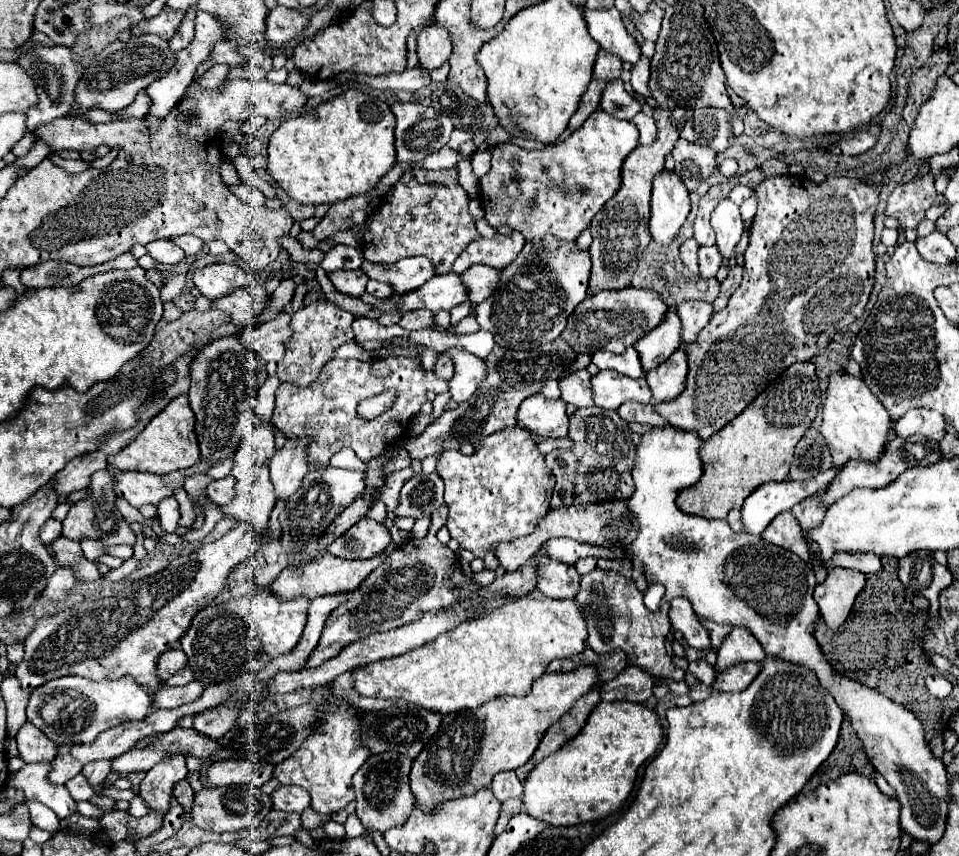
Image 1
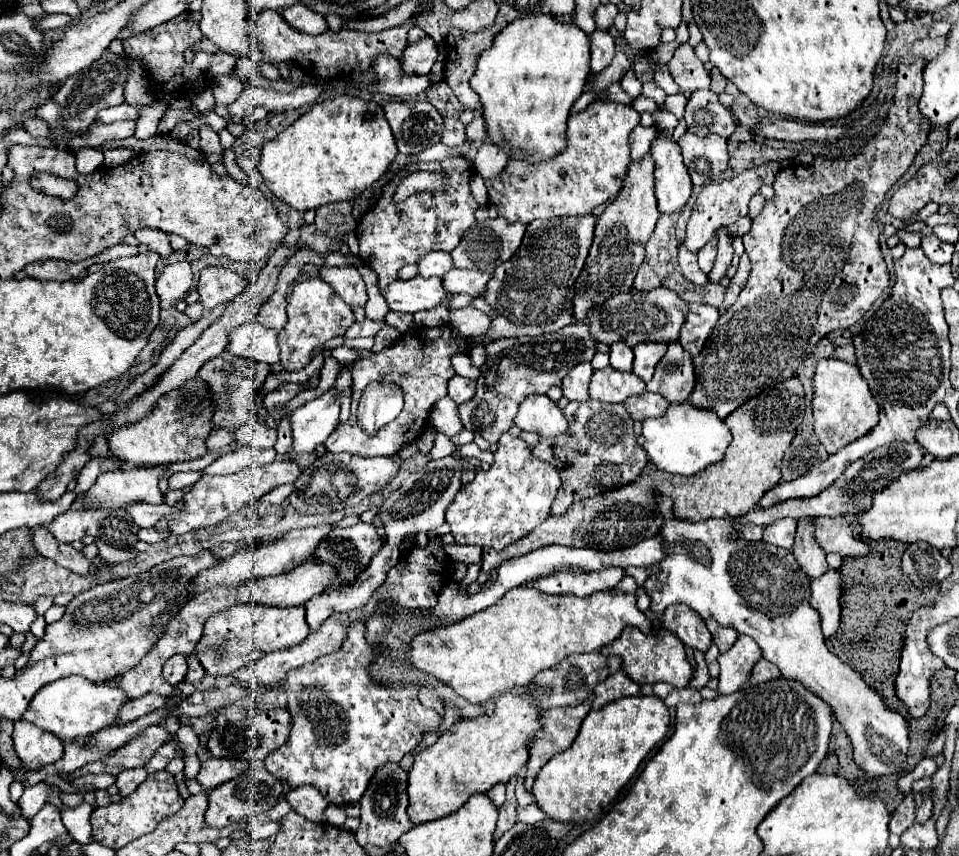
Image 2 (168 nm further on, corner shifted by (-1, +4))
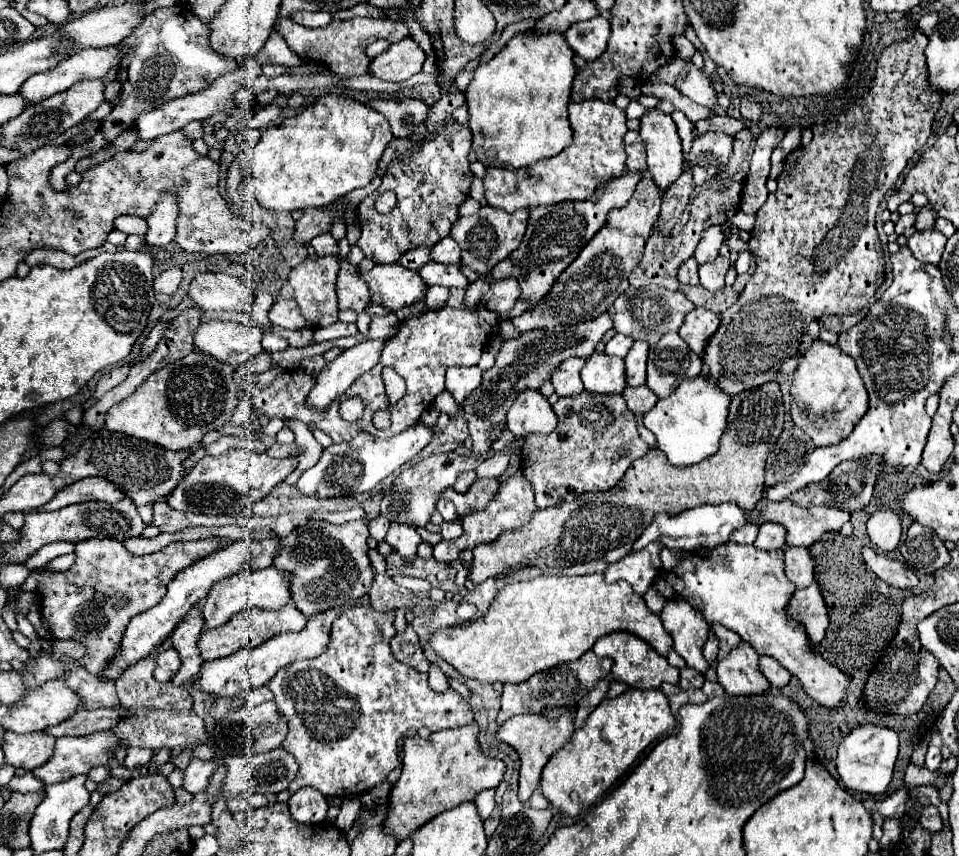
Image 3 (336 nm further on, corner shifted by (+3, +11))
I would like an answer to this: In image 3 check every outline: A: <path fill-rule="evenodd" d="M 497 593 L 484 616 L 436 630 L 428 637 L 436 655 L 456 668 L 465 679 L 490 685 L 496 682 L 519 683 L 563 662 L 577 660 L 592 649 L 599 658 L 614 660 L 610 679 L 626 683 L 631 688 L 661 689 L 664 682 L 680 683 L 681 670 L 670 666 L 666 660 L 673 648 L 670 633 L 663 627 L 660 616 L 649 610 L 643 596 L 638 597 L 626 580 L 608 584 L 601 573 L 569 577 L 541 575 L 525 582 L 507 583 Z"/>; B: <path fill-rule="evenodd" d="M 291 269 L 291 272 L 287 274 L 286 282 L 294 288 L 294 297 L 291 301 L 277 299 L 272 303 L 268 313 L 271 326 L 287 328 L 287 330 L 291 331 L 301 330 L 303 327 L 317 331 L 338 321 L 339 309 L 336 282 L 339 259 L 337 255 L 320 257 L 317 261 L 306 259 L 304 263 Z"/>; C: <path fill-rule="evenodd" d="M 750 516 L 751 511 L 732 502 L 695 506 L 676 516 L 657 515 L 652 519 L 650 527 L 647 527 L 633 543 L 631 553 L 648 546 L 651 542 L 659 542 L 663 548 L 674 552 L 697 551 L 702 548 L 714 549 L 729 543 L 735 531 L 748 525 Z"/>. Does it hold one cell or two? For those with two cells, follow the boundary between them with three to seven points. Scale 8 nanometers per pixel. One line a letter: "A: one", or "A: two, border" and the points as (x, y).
A: two, border (592, 648), (593, 644), (602, 635), (622, 630), (637, 635), (665, 657)
B: two, border (292, 299), (301, 313), (304, 326)
C: one

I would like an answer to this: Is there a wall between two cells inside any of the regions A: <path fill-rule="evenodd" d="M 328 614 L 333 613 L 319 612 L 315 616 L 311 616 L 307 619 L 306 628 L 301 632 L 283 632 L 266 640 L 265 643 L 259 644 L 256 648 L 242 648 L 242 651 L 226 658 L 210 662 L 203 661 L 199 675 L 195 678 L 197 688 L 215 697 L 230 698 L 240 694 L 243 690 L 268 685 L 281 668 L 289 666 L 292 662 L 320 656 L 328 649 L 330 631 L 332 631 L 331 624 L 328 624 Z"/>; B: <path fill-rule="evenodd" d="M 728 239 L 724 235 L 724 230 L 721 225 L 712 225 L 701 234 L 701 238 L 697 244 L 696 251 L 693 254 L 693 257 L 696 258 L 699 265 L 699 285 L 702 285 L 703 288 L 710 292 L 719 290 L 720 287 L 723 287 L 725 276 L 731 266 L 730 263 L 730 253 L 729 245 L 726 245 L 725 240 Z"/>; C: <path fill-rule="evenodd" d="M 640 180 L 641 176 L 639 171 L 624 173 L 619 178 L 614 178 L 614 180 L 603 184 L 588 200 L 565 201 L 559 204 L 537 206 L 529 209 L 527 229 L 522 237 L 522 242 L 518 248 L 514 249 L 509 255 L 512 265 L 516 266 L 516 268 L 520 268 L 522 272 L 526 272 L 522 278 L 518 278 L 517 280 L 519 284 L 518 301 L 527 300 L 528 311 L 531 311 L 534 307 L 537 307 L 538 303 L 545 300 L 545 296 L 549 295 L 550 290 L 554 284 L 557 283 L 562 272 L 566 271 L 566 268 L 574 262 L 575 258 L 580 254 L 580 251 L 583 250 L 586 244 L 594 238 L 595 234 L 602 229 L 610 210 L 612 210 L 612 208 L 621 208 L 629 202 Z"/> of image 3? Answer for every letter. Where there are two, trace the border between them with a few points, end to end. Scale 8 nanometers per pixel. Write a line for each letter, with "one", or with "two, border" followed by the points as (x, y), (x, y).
A: one
B: two, border (724, 243), (718, 249), (715, 258), (699, 265)
C: one

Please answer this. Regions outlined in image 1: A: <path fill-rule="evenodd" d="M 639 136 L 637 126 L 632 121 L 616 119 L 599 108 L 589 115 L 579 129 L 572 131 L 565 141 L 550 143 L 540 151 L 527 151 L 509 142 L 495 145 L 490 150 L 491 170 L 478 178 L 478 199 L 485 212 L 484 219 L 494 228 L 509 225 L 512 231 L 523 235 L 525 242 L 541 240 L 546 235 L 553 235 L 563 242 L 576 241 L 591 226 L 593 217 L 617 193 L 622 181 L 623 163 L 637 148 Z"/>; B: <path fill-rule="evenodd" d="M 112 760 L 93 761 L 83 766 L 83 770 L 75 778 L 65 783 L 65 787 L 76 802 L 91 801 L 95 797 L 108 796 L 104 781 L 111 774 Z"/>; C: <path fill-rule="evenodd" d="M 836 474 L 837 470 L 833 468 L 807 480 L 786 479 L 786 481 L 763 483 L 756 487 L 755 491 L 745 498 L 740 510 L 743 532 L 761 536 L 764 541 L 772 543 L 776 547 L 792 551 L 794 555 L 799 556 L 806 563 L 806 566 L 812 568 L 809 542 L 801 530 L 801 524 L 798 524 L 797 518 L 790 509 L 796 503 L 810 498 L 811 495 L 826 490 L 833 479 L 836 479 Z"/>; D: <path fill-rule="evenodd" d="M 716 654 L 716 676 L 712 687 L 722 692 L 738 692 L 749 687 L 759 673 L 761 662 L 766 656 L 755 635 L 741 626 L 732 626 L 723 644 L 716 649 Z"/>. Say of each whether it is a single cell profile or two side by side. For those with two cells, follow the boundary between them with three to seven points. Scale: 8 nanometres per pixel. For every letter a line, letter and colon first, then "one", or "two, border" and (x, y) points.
A: one
B: two, border (81, 773), (93, 787), (104, 787)
C: two, border (790, 510), (781, 512), (760, 535)
D: two, border (760, 662), (742, 661), (716, 672)

